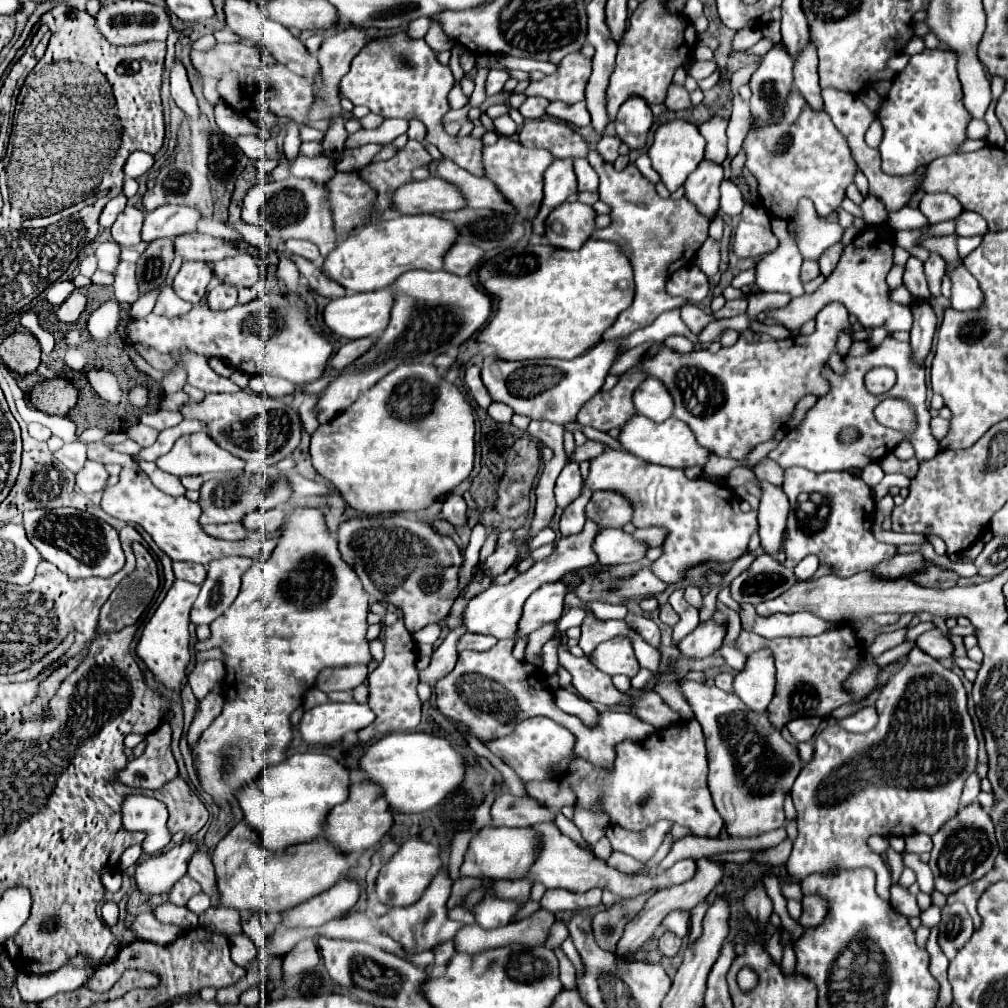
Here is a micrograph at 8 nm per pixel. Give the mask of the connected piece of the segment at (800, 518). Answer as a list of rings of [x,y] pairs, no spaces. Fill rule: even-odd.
[[[792,467],[784,471],[782,489],[790,499],[786,535],[782,543],[782,549],[786,553],[786,567],[794,569],[804,557],[816,555],[820,559],[820,565],[828,565],[834,575],[848,577],[896,555],[894,545],[882,545],[872,535],[876,503],[872,489],[858,475],[850,475],[848,471],[812,473],[802,467]],[[804,493],[822,495],[826,505],[800,505],[798,497]]]

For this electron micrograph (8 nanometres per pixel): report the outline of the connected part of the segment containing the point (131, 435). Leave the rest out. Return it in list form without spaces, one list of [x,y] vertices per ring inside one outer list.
[[[137,424],[126,431],[126,435],[129,439],[136,443],[148,447],[157,439],[158,431],[143,424]]]

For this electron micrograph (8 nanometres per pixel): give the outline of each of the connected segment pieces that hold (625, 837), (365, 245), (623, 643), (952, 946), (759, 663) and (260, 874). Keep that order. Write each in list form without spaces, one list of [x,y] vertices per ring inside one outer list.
[[[656,821],[654,825],[648,825],[640,833],[624,831],[622,827],[610,827],[606,837],[610,839],[614,851],[622,851],[622,853],[634,857],[636,861],[646,863],[656,853],[656,849],[662,845],[662,841],[672,825],[674,825],[672,821]]]
[[[398,215],[394,219],[376,221],[352,235],[344,237],[336,249],[324,259],[322,271],[326,277],[340,283],[352,293],[378,291],[392,285],[392,281],[410,269],[442,269],[442,257],[456,239],[456,227],[436,215]]]
[[[614,637],[610,641],[600,643],[588,655],[588,659],[596,669],[600,669],[606,675],[622,673],[626,677],[634,677],[640,669],[632,651],[632,643],[626,637]]]
[[[948,903],[942,907],[942,921],[938,923],[938,929],[938,943],[948,959],[954,959],[974,933],[972,917],[962,903]]]
[[[756,651],[746,661],[744,671],[734,677],[734,693],[756,713],[764,713],[774,699],[774,665],[768,651]]]
[[[238,821],[220,839],[212,857],[218,889],[218,903],[214,903],[214,907],[258,913],[284,913],[288,909],[294,909],[296,905],[332,887],[348,869],[346,857],[322,839],[292,845],[288,849],[272,853],[262,847],[258,831],[248,827],[244,821]]]

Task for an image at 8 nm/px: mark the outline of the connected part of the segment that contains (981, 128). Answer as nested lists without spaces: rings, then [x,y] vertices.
[[[972,119],[972,121],[968,123],[966,135],[968,135],[970,139],[982,139],[982,137],[986,137],[986,133],[988,133],[988,125],[986,125],[982,119]]]

